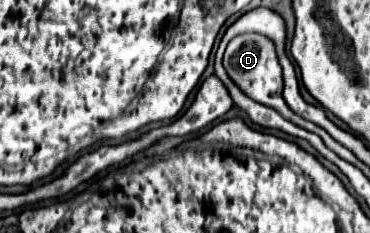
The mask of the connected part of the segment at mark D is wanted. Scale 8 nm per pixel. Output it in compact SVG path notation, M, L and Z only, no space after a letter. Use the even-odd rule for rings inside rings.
M256 34L236 36L236 38L228 44L228 48L226 48L226 52L224 52L224 68L226 68L228 76L232 78L232 82L234 82L248 98L252 98L252 100L256 100L256 102L260 102L260 104L264 104L264 106L270 106L270 108L278 110L286 120L294 122L296 126L302 126L304 130L310 130L310 132L318 134L318 136L324 140L324 144L326 144L332 152L336 152L340 158L346 158L346 154L352 154L348 148L344 148L344 146L338 144L336 140L328 140L328 132L324 132L320 126L316 126L316 124L312 124L312 122L308 122L308 120L296 116L296 114L288 108L288 104L286 104L284 98L282 98L282 68L280 68L278 58L276 58L274 44L272 44L266 36L256 36Z

